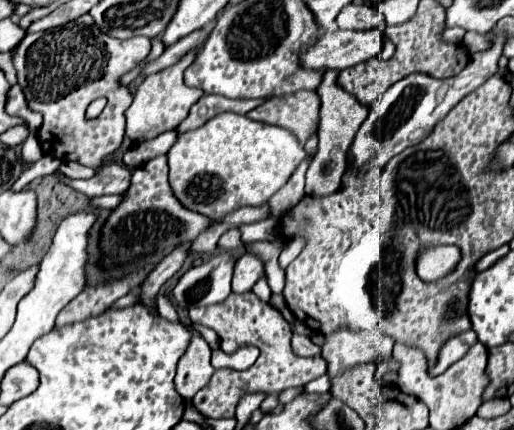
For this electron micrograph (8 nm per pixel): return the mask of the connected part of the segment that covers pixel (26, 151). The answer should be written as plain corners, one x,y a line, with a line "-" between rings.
31,133
31,135
25,139
23,147
21,147
21,159
27,161
27,163
35,163
35,161
39,161
41,157
43,157
41,145
39,145
37,137

